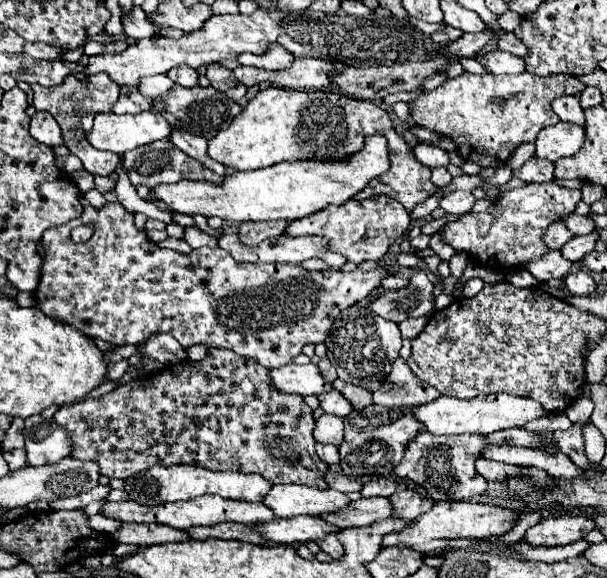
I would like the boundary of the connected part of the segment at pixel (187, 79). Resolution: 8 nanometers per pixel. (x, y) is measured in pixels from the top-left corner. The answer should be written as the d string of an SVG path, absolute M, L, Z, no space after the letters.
M190 66L174 68L174 70L170 70L170 72L168 72L168 76L170 76L176 84L180 84L180 86L184 86L184 88L198 86L198 74L196 74L196 70L194 70L194 68L190 68Z

